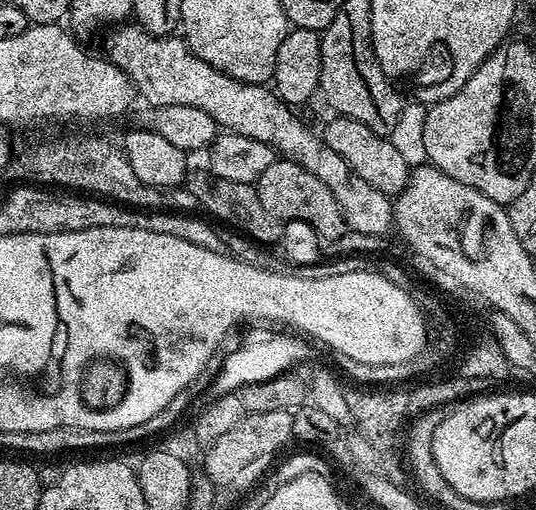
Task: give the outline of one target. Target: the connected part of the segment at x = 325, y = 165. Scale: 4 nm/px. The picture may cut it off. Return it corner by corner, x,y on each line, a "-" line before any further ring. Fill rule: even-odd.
129,21
124,25
117,25
105,39
105,51
110,63
115,64
123,73
127,73
129,82
133,84
134,92
138,96
145,98
144,102
151,107
159,105
192,105
195,109
203,109
203,113
208,113
216,121
218,128
226,132
242,134
243,137
255,138
256,141
269,143
278,156
290,159
293,163
303,165
307,173
315,173
327,189
331,189
331,195
335,201
339,201
339,209
345,218
345,226
355,233
371,233
372,235
388,236
388,231
394,230
393,205
394,200
390,196
384,195
375,185
363,181
347,161
331,145
325,143
320,134
317,135
296,115
294,108
285,103
277,96
277,92
268,86
259,83
244,83
203,61
190,49
184,38
173,35
149,35
136,22

